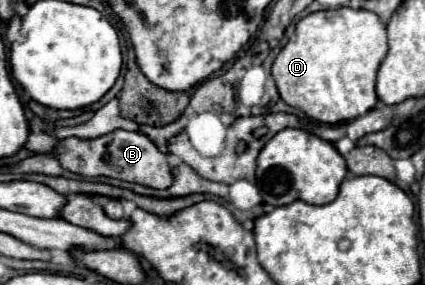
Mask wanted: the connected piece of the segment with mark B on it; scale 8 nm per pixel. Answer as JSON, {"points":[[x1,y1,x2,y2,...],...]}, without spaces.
{"points":[[117,129,117,131,111,131,97,139,67,137,55,145,53,155,63,165,63,169,85,175,85,177,105,175,105,177,113,177,113,179,121,179,121,181,147,185,153,189,167,189,173,183,171,165,167,161,167,151,159,149,143,133,137,133,137,131]]}

